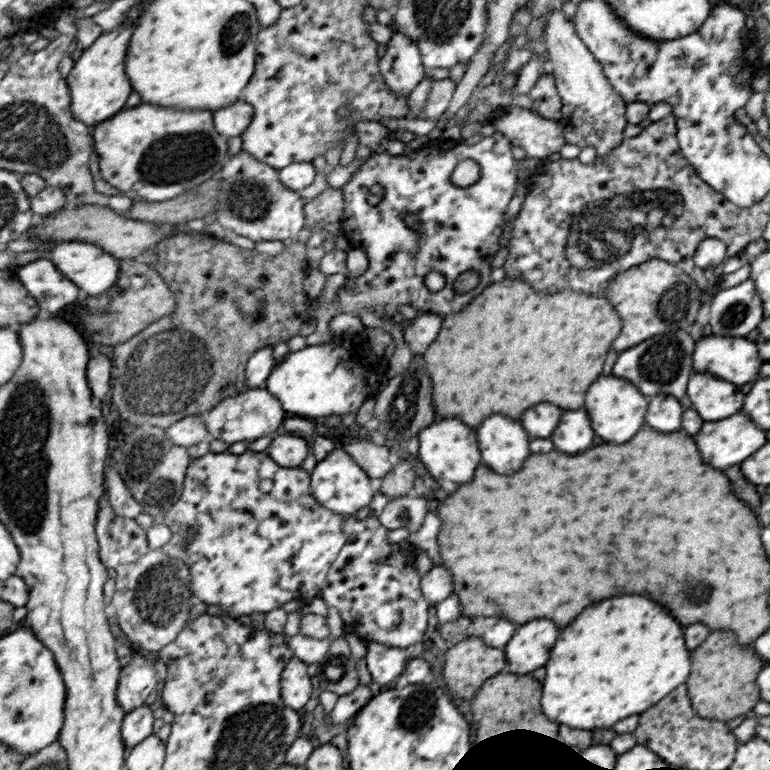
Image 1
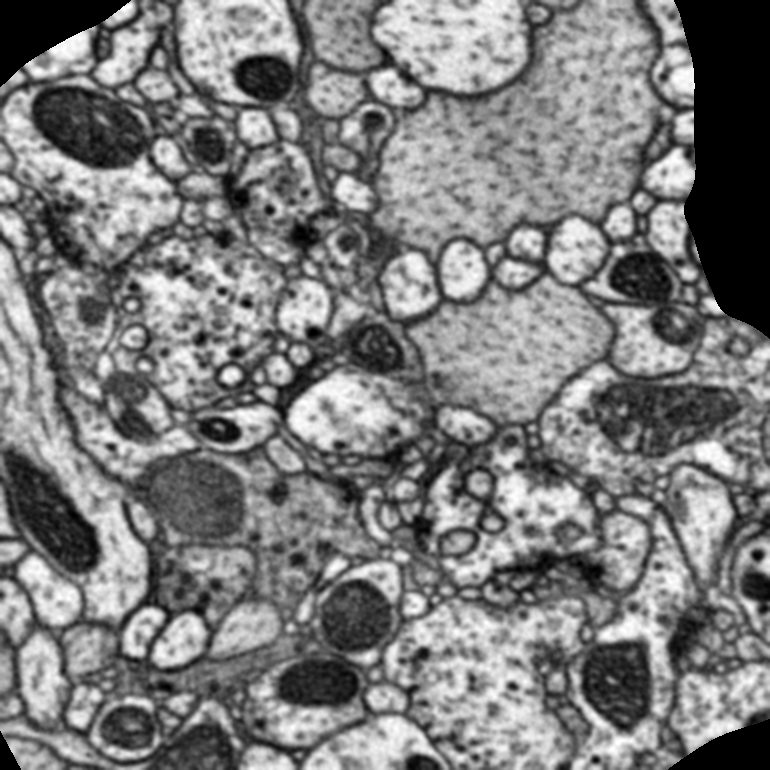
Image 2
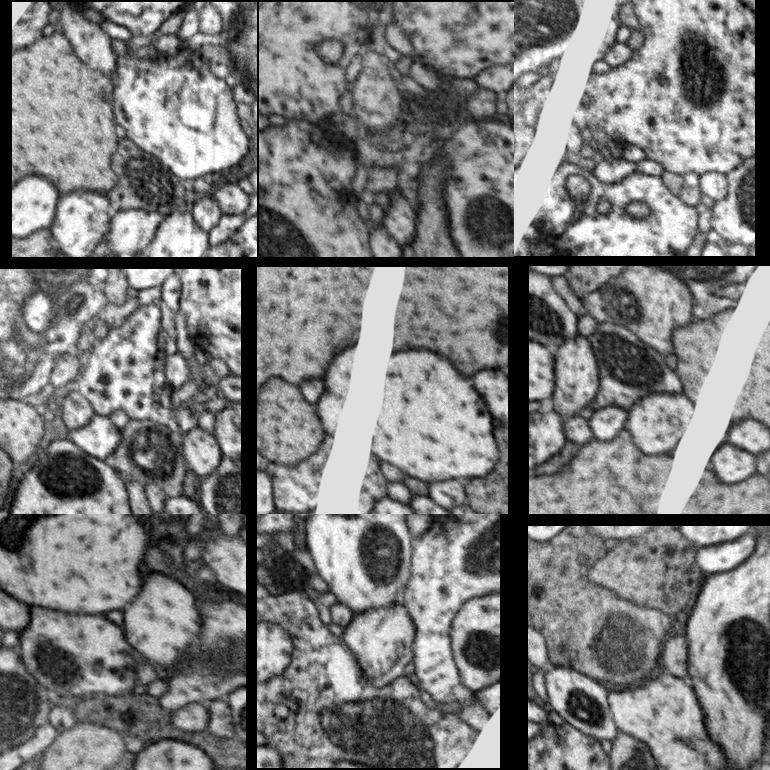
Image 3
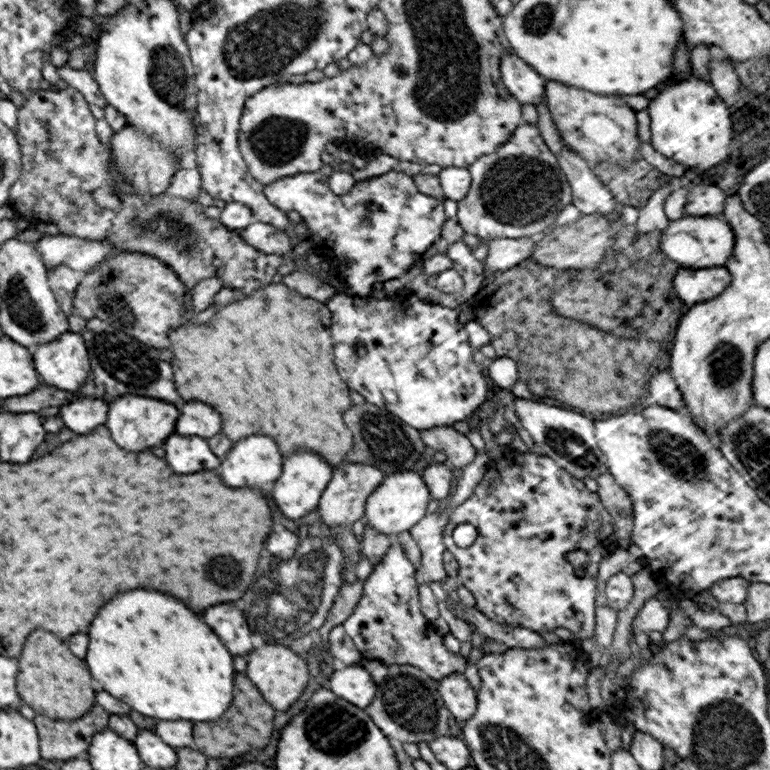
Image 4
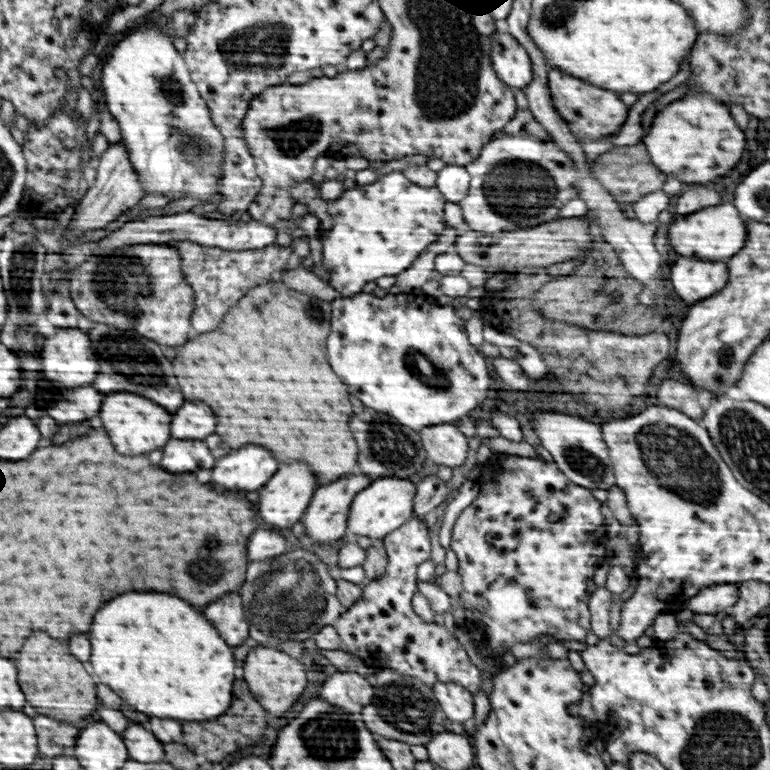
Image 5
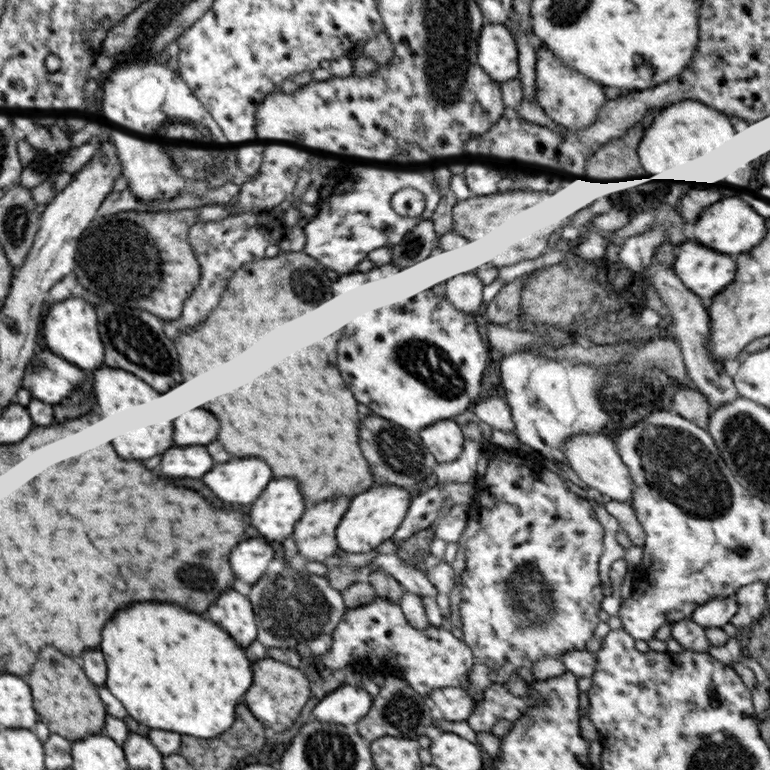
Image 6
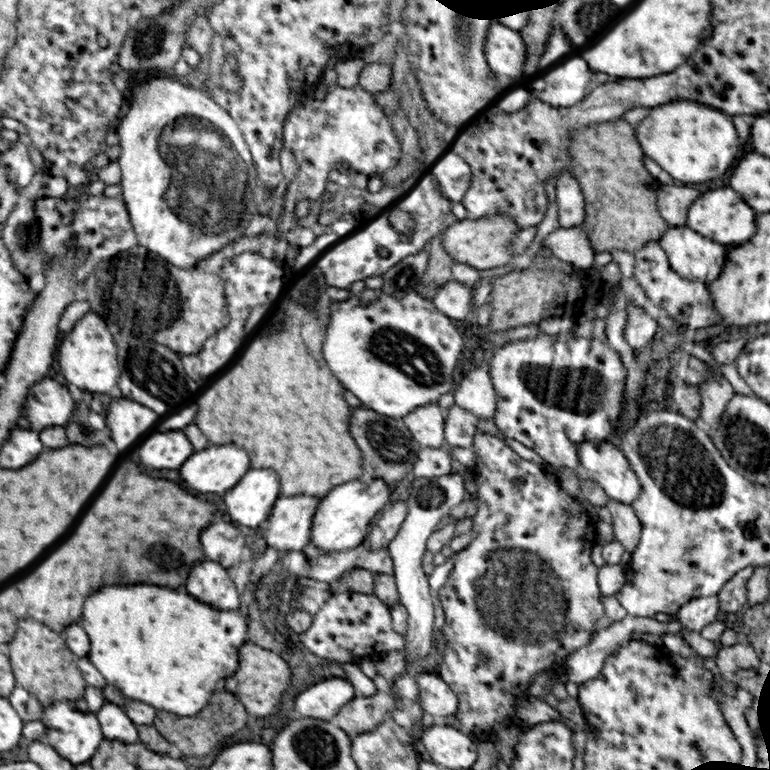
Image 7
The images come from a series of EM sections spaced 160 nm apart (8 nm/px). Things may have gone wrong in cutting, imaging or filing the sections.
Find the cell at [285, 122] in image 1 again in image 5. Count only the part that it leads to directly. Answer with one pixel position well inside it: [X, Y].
[435, 94]

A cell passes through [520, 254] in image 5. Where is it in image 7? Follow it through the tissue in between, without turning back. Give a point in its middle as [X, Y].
[485, 244]

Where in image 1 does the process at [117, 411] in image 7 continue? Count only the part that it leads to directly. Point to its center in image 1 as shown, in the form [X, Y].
[616, 409]

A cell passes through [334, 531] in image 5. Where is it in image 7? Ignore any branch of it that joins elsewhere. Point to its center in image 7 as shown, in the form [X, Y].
[290, 528]

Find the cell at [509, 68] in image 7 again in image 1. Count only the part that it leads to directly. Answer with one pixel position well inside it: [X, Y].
[231, 122]

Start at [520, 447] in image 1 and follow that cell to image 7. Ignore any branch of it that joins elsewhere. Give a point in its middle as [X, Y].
[215, 470]

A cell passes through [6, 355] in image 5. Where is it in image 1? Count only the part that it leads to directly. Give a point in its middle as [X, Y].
[734, 360]

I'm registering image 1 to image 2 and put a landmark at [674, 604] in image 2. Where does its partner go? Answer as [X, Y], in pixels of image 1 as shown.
[534, 55]

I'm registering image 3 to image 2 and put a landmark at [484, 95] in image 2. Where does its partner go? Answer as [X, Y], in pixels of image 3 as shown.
[425, 351]

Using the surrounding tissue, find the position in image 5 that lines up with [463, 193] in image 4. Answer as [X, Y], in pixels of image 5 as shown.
[463, 193]

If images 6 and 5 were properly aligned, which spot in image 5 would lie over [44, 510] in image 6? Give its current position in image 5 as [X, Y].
[39, 506]

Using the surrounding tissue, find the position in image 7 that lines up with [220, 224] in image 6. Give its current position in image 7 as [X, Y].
[233, 258]

